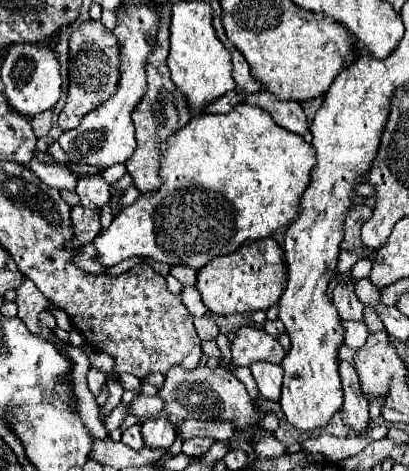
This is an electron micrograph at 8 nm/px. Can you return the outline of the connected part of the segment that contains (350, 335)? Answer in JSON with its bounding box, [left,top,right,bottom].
[344,321,370,349]

